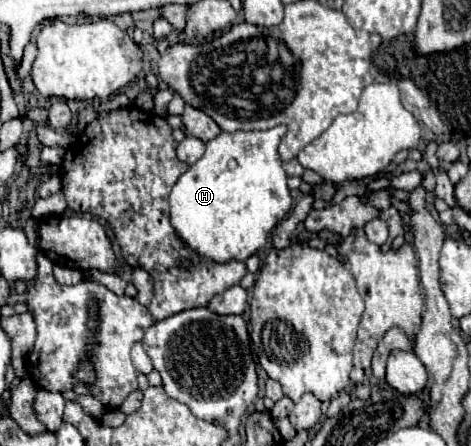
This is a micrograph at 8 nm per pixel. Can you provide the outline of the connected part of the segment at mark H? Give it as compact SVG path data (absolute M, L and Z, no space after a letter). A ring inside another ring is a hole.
M283 124L267 132L221 132L217 138L207 142L205 154L175 182L169 194L171 226L191 250L197 250L197 254L201 254L203 258L225 264L231 260L245 262L265 246L267 236L283 218L287 218L293 206L287 188L287 176L277 152L277 146L285 132L287 126Z

